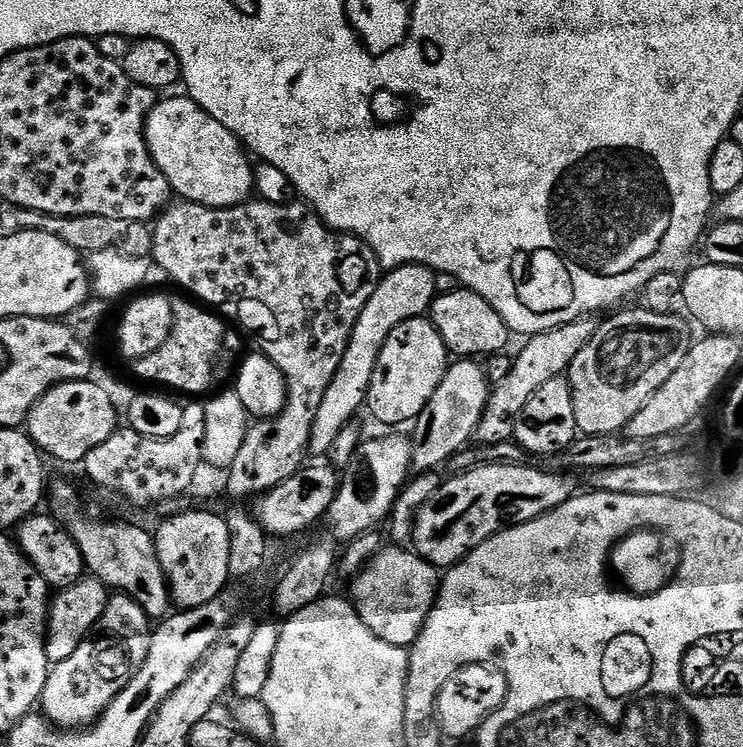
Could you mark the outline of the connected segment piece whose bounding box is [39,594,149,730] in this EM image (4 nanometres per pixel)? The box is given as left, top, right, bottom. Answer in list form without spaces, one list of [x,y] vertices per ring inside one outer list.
[[[123,594],[113,595],[108,601],[108,611],[98,625],[99,630],[93,631],[88,639],[82,641],[78,650],[70,654],[70,658],[57,660],[51,665],[46,686],[40,695],[39,707],[43,715],[64,730],[79,730],[99,720],[102,713],[110,706],[110,702],[114,702],[118,693],[132,681],[132,675],[139,670],[146,658],[149,637],[143,636],[136,629],[142,627],[144,623],[146,617],[136,600]]]

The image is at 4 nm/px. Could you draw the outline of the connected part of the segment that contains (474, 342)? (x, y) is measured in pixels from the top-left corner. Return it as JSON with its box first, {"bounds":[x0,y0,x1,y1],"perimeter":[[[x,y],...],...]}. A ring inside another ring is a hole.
{"bounds":[430,290,510,358],"perimeter":[[[457,290],[454,294],[437,296],[432,301],[430,319],[438,334],[442,334],[442,342],[453,357],[489,358],[496,353],[503,353],[508,348],[506,346],[510,329],[506,322],[497,314],[494,306],[486,302],[486,298],[473,292]]]}

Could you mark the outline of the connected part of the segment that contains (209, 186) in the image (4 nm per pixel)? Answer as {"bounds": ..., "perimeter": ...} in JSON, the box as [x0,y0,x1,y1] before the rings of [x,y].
{"bounds":[144,94,254,208],"perimeter":[[[181,94],[173,100],[161,99],[153,106],[144,121],[144,140],[148,143],[152,161],[168,179],[173,193],[187,203],[201,204],[207,208],[235,208],[253,195],[254,164],[244,145],[237,136],[230,134],[230,130],[226,130],[226,126],[222,126],[222,122],[210,118],[210,114],[206,114],[206,110],[199,108],[187,95]]]}

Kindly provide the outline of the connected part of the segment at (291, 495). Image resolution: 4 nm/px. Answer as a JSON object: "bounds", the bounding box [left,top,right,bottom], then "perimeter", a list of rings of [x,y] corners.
{"bounds":[255,466,338,537],"perimeter":[[[305,466],[299,472],[295,472],[286,482],[274,486],[269,492],[259,497],[255,523],[264,529],[269,537],[272,536],[296,536],[299,532],[307,530],[311,524],[316,524],[328,515],[328,508],[334,502],[338,487],[338,476],[331,467],[311,468]]]}

